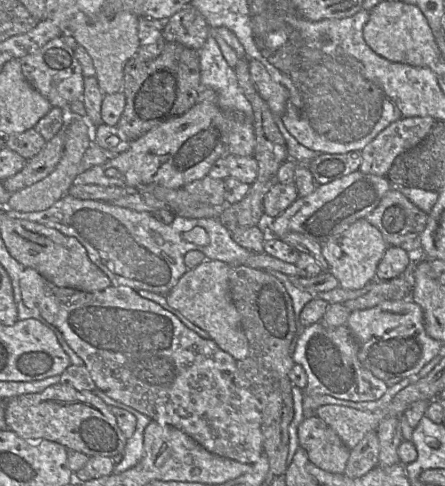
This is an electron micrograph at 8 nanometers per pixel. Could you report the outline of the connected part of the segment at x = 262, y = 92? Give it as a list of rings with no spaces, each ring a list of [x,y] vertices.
[[[248,59],[251,80],[259,95],[267,103],[272,114],[281,117],[289,97],[288,90],[275,82],[264,65],[256,59]]]

